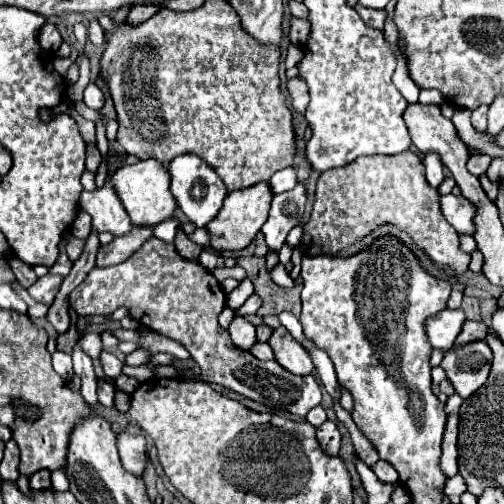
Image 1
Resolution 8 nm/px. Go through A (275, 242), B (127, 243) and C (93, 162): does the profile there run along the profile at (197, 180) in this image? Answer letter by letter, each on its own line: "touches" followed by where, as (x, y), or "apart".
A: apart
B: apart
C: apart

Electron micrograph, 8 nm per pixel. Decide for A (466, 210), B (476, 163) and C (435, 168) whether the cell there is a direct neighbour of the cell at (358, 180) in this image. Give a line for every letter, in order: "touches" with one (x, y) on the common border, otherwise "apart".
A: touches (445, 217)
B: apart
C: touches (425, 176)

